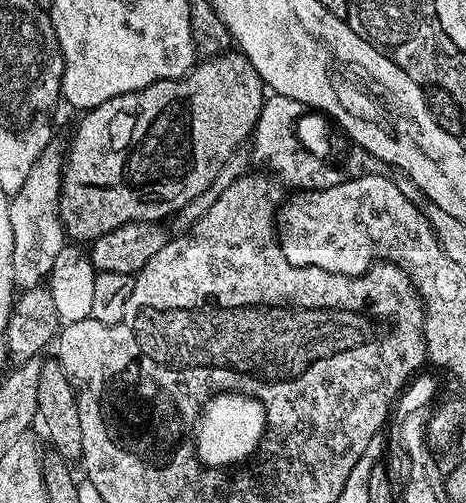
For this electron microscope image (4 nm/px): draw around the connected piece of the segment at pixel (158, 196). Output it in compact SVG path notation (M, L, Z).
M223 51L214 57L200 60L192 68L190 73L177 79L165 79L153 83L144 89L129 91L125 95L117 95L97 107L86 110L83 117L75 125L75 134L71 137L71 146L65 149L65 164L63 166L63 182L60 187L59 215L66 236L75 243L90 243L101 235L113 231L117 227L125 227L127 223L134 221L153 221L156 223L166 222L181 211L191 199L195 199L201 192L217 179L221 167L230 157L236 156L239 144L246 142L251 134L255 132L255 124L261 115L261 107L265 100L265 86L257 75L253 63L249 63L247 56L238 51Z

